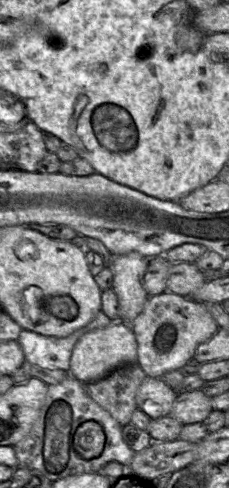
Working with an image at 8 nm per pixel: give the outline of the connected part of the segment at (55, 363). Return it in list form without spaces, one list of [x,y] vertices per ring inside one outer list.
[[[100,310],[87,325],[66,337],[44,336],[22,329],[18,342],[29,363],[43,368],[69,372],[72,351],[79,338],[90,331],[104,328],[111,322],[108,316]]]

